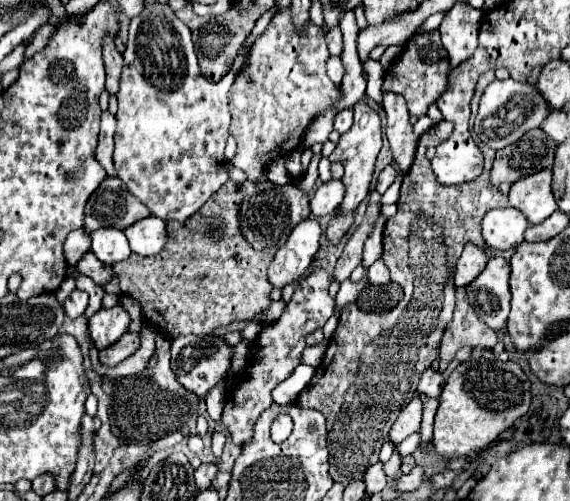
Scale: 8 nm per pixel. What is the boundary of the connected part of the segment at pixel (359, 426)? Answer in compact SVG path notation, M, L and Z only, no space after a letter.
M493 70L482 74L471 101L470 132L486 161L482 175L478 179L474 179L470 183L462 183L462 185L450 185L450 187L440 185L434 179L434 173L430 169L430 159L426 157L428 131L420 137L414 163L402 181L398 213L392 219L388 219L386 227L384 227L384 255L382 257L386 259L386 265L390 267L392 281L398 281L398 285L404 289L404 299L392 311L386 311L386 313L366 313L366 311L358 309L356 303L344 307L338 329L334 331L334 335L330 339L326 355L324 355L322 363L318 365L316 375L310 381L310 387L306 387L306 391L302 391L302 395L296 401L300 407L316 409L326 417L328 443L330 443L330 475L334 481L340 481L344 485L362 479L364 471L378 461L380 447L388 439L388 431L390 431L392 423L396 421L400 409L412 401L422 373L438 357L442 333L444 333L446 325L450 323L454 307L456 307L454 267L456 267L458 257L462 255L464 245L470 241L476 245L484 245L482 219L484 219L486 211L490 211L494 207L509 205L507 197L502 197L500 189L490 187L488 175L490 175L492 161L494 161L494 149L486 147L473 132L480 98L484 89L495 79Z

